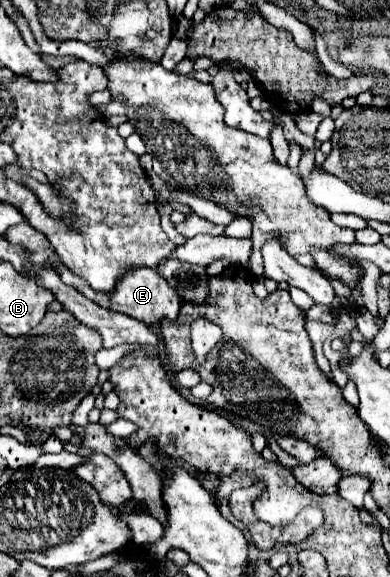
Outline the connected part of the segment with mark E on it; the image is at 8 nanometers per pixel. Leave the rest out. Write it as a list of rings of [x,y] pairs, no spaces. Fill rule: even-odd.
[[[57,256],[51,258],[51,262],[57,266],[57,270],[61,272],[61,278],[65,284],[77,288],[85,298],[93,300],[95,304],[103,306],[103,308],[109,308],[113,312],[121,312],[121,314],[127,314],[139,322],[145,322],[147,326],[155,326],[159,324],[163,318],[169,318],[169,320],[177,320],[177,314],[179,314],[179,294],[175,294],[175,290],[171,290],[171,286],[167,286],[167,280],[163,280],[163,276],[155,270],[155,268],[147,268],[147,266],[139,266],[135,270],[127,270],[127,274],[123,274],[123,278],[115,284],[115,290],[113,294],[101,294],[101,292],[95,292],[91,290],[91,286],[87,286],[87,282],[83,282],[83,278],[75,276],[75,274],[69,274],[67,268],[61,266],[61,262],[57,260]]]

